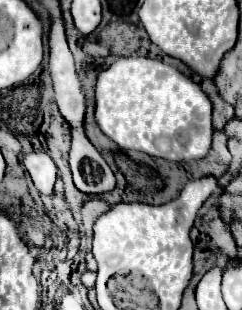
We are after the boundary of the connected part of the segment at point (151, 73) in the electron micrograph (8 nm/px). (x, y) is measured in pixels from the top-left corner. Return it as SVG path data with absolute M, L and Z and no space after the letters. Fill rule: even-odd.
M118 57L108 69L96 75L94 87L94 117L100 131L110 137L120 149L134 149L152 157L162 157L176 163L202 159L212 147L212 103L198 83L184 77L172 65L150 57Z

